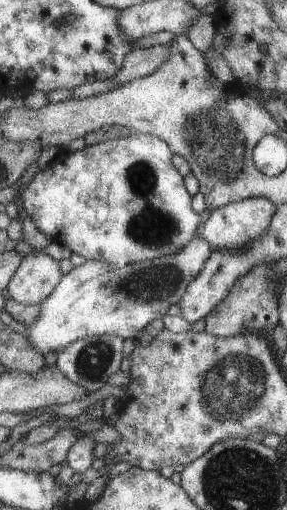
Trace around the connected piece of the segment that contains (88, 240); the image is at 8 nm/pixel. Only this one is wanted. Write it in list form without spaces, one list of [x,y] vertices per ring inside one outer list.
[[[134,133],[101,141],[93,145],[86,145],[81,150],[68,153],[64,160],[53,160],[50,164],[46,164],[43,169],[30,180],[30,182],[20,192],[19,197],[22,200],[22,208],[24,212],[31,218],[37,228],[47,237],[56,243],[66,246],[71,253],[83,256],[85,260],[106,261],[107,263],[121,263],[122,261],[154,261],[157,258],[172,258],[172,254],[184,250],[184,246],[188,246],[188,241],[194,237],[196,232],[196,224],[198,224],[198,214],[194,210],[190,210],[190,196],[186,192],[183,185],[183,176],[175,169],[171,158],[174,155],[167,143],[162,139],[152,135],[143,135],[142,133]]]

